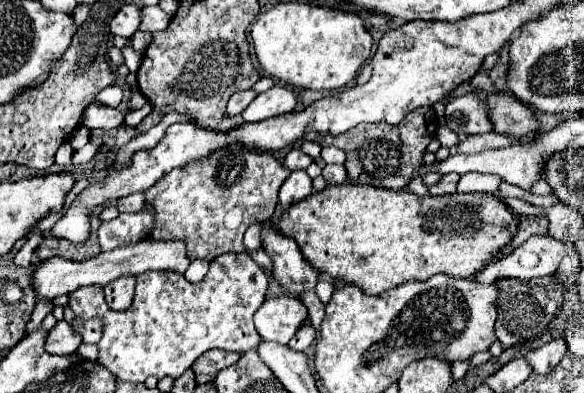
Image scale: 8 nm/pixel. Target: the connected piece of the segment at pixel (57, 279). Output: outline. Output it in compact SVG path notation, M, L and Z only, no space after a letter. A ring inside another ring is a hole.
M148 238L148 240L140 240L138 244L132 244L132 246L126 246L126 248L100 252L98 256L94 256L90 260L82 260L82 262L52 256L52 258L32 266L30 284L34 288L36 300L42 300L42 298L52 300L56 296L70 294L72 290L76 290L80 286L88 286L88 284L106 286L108 282L112 282L112 280L116 280L120 276L142 274L142 272L148 272L148 270L186 272L190 262L192 260L190 260L190 254L188 254L188 248L186 248L184 240L154 240L154 238Z

